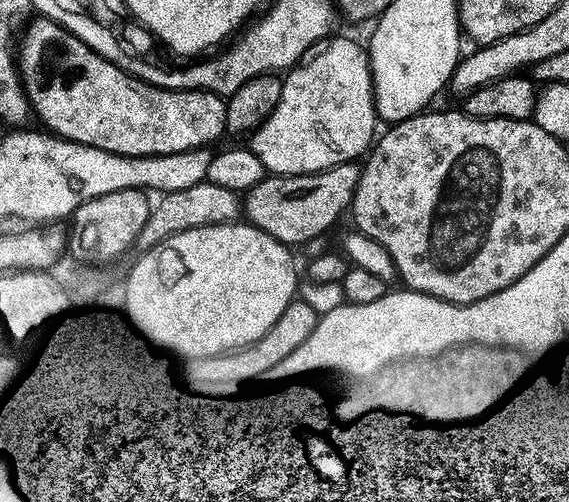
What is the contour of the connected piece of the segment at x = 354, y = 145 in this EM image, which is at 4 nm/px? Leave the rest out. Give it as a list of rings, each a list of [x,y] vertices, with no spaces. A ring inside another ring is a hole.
[[[348,38],[329,39],[324,51],[312,60],[295,67],[283,81],[283,94],[270,120],[256,131],[250,148],[255,152],[267,173],[275,177],[312,175],[332,167],[351,165],[358,157],[369,153],[378,134],[376,94],[373,92],[372,63],[369,51]]]

